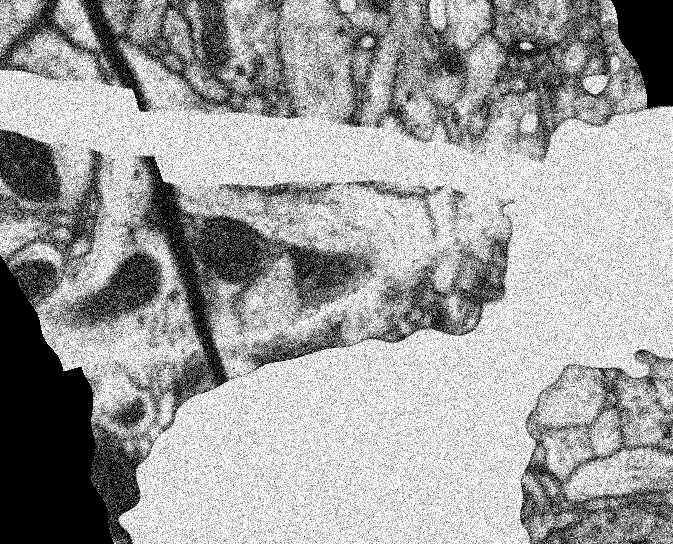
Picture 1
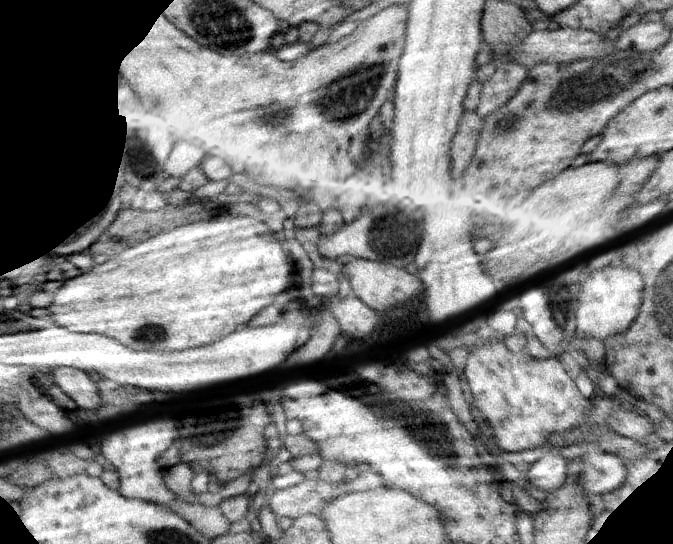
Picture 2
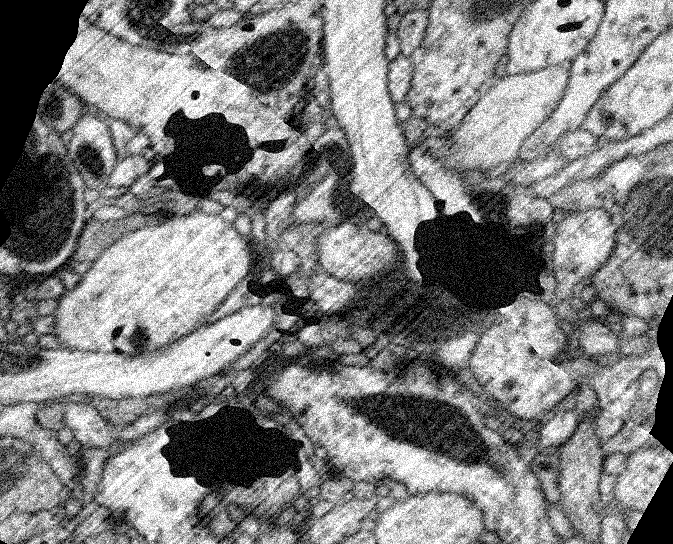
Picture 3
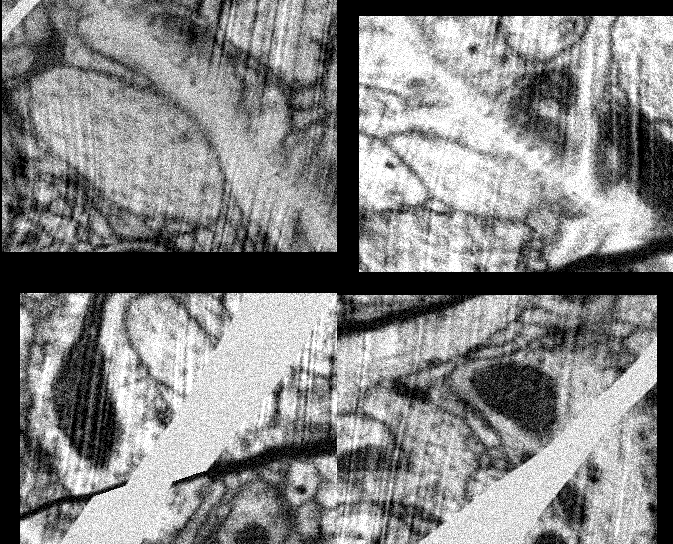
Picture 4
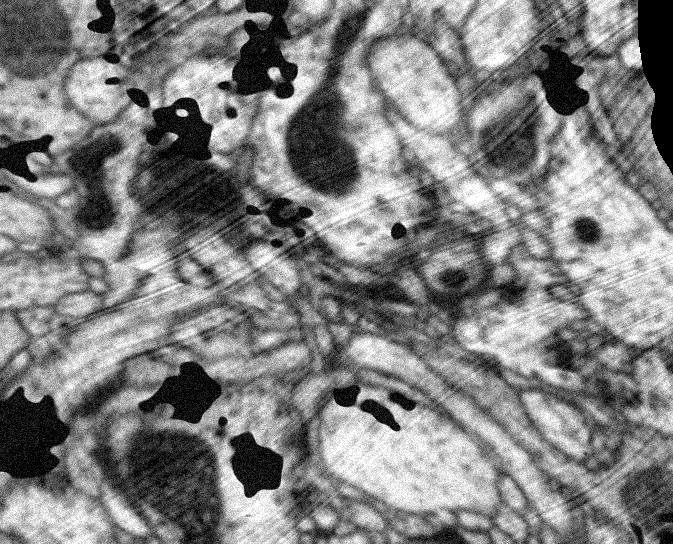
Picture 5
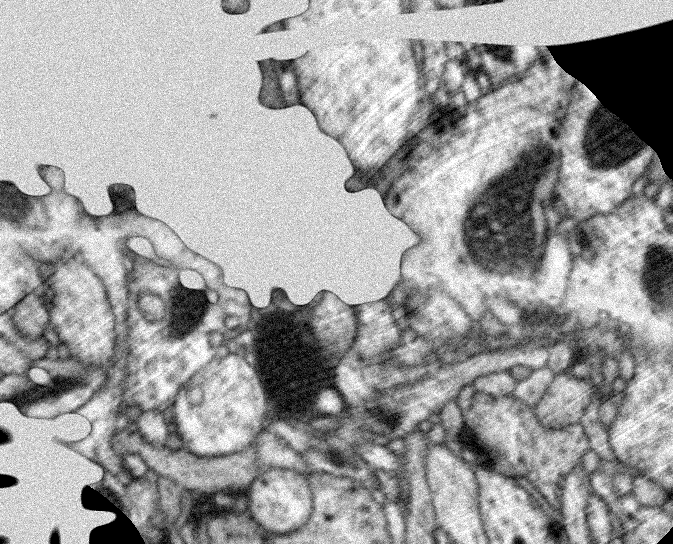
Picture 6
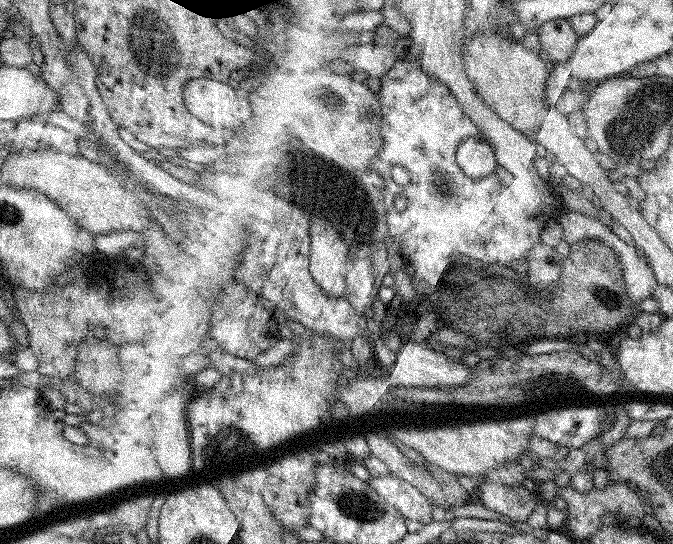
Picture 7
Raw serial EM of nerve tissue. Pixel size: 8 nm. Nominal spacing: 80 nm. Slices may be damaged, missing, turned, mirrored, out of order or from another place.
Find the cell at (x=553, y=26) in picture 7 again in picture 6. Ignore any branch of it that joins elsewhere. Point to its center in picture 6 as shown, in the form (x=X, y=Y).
(x=32, y=317)

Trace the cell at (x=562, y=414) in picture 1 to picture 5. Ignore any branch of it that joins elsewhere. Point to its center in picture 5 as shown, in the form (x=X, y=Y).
(x=409, y=71)

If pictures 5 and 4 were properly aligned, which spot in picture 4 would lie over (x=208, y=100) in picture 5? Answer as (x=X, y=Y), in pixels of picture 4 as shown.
(x=655, y=53)

